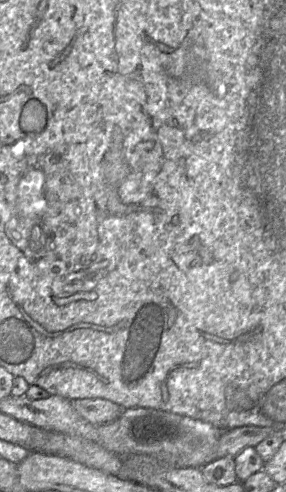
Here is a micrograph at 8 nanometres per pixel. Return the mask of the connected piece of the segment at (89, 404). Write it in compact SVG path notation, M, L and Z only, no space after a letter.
M83 398L70 400L76 412L92 425L101 425L117 419L123 408L103 398Z

